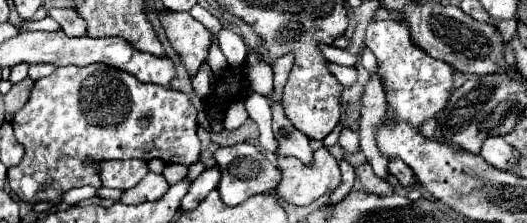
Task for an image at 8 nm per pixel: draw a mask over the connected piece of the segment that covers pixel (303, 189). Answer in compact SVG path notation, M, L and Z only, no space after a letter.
M338 123L334 127L334 131L324 139L324 147L320 147L316 153L314 153L314 165L312 167L306 167L304 163L300 163L298 159L290 157L290 159L284 159L284 157L278 157L280 161L280 169L288 171L288 177L284 177L284 181L280 183L278 191L282 193L282 197L292 203L292 205L310 205L312 201L316 201L318 197L322 197L324 193L332 193L340 181L342 181L342 175L340 175L340 167L338 167L338 161L330 155L330 151L326 147L332 147L334 143L338 143L338 135L342 131L342 123Z

